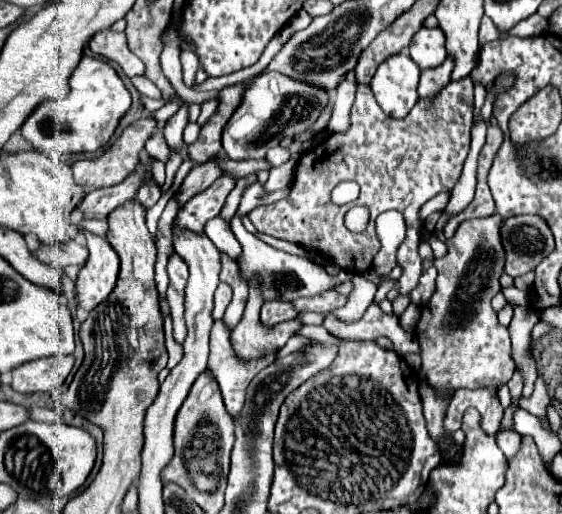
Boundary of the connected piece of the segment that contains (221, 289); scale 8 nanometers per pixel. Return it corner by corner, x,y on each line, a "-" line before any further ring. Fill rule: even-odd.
220,282
216,288
216,296
214,296
214,314
212,314
214,320
222,320
224,310
230,304
230,298
232,298
232,288
228,284

